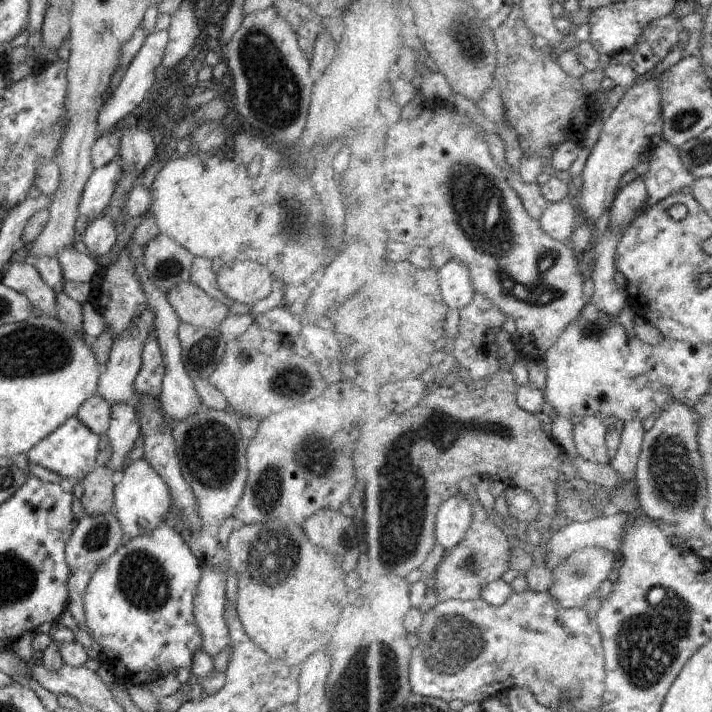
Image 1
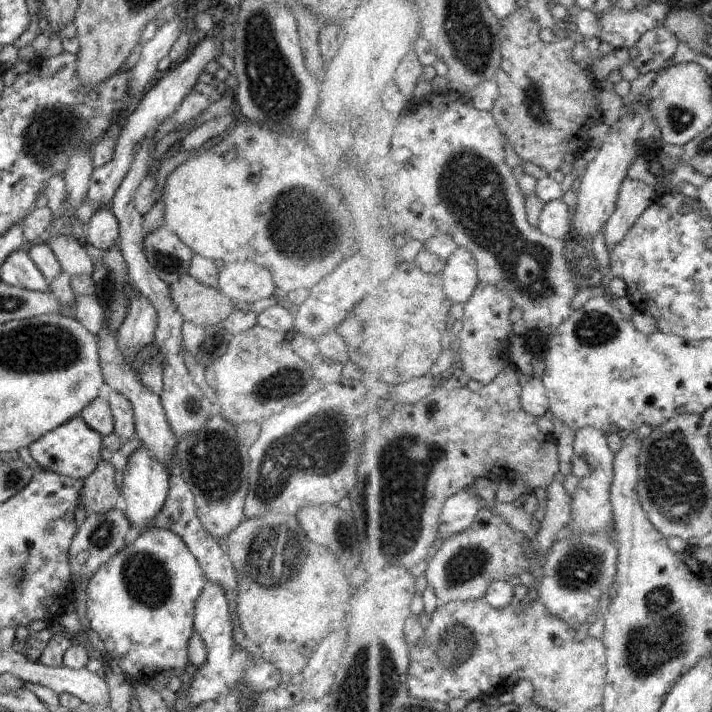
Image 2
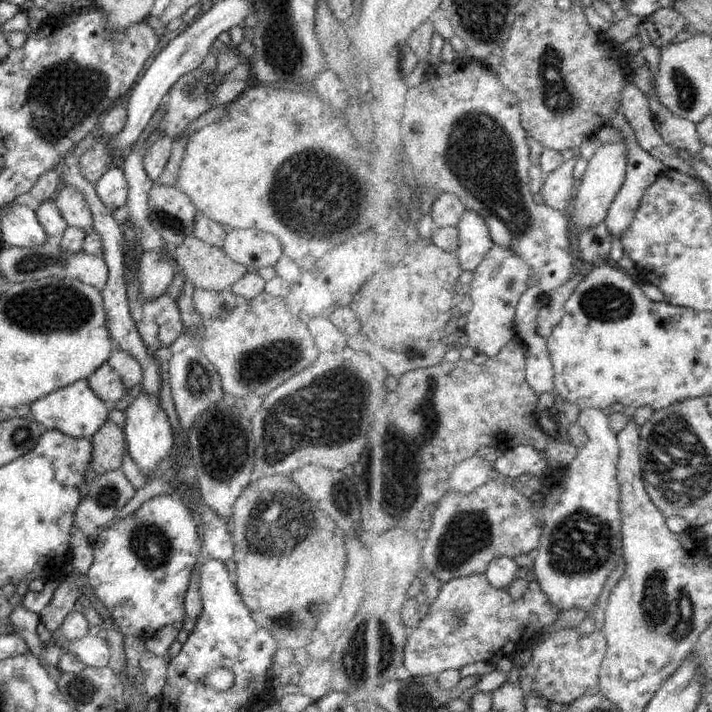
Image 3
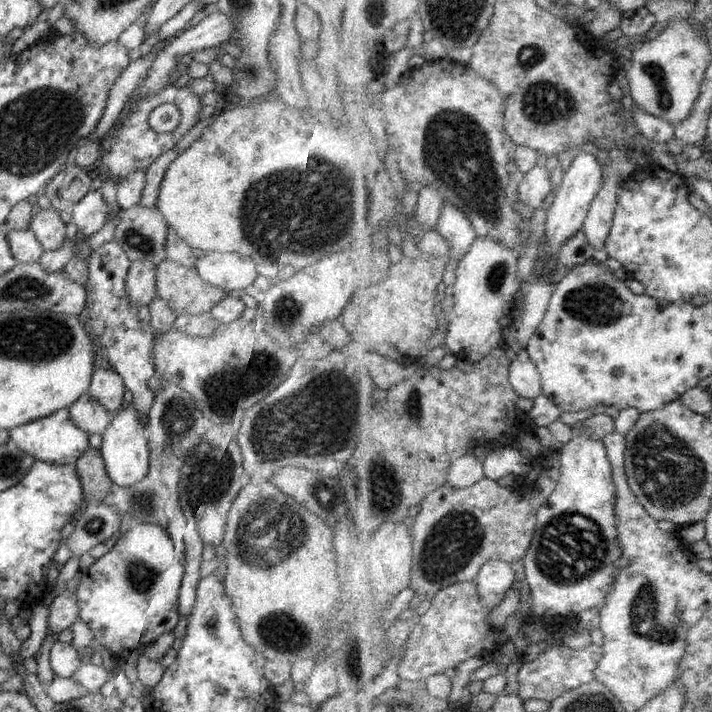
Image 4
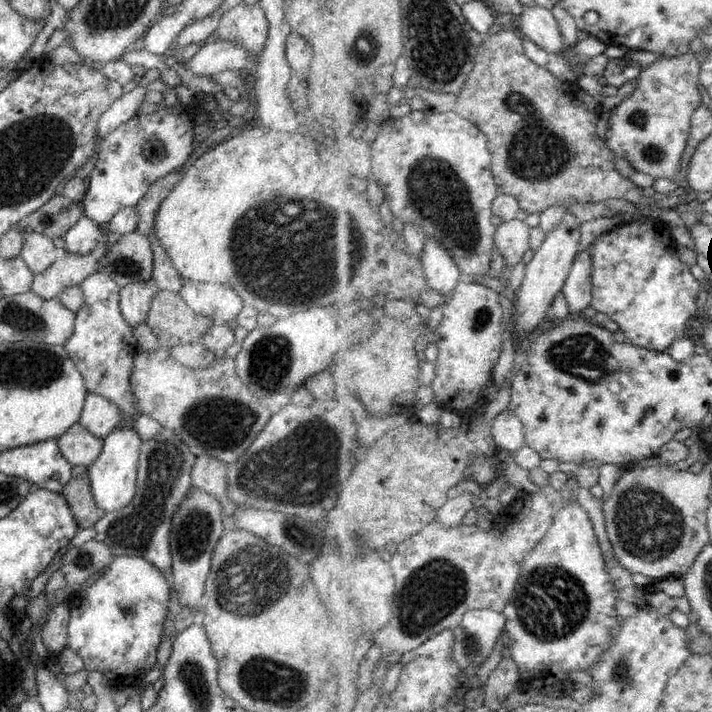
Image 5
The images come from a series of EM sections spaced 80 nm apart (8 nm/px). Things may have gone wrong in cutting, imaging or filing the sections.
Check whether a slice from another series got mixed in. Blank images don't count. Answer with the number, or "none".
none

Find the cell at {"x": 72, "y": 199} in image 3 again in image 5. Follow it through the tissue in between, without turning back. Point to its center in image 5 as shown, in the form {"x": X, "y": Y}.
{"x": 37, "y": 251}

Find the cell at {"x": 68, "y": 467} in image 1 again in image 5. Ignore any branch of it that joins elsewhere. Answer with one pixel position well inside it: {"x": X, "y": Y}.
{"x": 41, "y": 463}

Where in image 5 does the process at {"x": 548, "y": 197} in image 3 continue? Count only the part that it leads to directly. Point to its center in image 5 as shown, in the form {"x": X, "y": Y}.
{"x": 513, "y": 238}

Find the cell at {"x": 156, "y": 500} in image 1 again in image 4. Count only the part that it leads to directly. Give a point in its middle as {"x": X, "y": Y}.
{"x": 124, "y": 448}

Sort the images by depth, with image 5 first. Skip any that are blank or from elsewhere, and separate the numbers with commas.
5, 4, 3, 2, 1

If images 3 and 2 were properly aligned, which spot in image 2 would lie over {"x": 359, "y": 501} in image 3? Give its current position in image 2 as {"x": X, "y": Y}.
{"x": 357, "y": 532}

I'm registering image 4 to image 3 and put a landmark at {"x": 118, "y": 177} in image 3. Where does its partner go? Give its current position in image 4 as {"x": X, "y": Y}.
{"x": 91, "y": 206}

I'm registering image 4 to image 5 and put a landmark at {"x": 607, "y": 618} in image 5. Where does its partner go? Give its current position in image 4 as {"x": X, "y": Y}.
{"x": 627, "y": 568}

